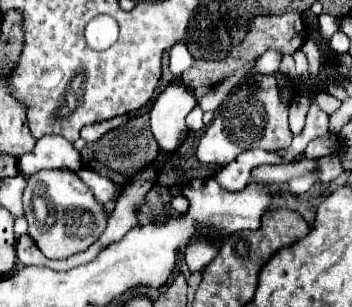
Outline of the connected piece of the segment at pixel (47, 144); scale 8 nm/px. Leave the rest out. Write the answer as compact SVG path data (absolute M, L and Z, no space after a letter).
M51 135L51 137L39 139L35 149L19 159L19 165L25 175L33 175L41 169L79 171L81 169L81 155L73 147L73 143L67 143L59 135Z

